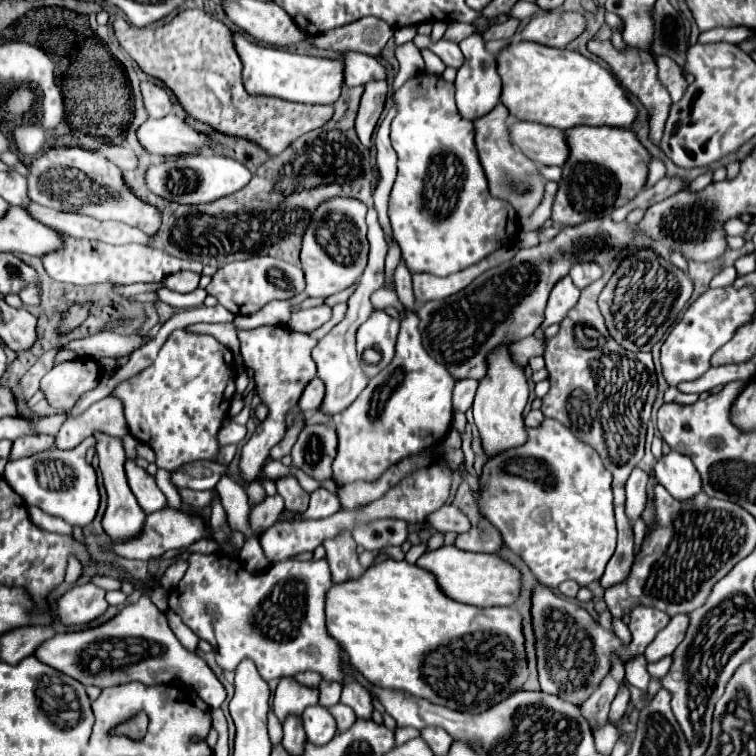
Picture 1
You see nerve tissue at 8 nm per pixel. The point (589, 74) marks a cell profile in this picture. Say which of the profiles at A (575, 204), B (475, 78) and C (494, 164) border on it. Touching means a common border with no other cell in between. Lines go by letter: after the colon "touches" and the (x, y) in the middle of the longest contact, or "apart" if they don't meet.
A: touches (598, 125)
B: touches (499, 77)
C: touches (506, 107)

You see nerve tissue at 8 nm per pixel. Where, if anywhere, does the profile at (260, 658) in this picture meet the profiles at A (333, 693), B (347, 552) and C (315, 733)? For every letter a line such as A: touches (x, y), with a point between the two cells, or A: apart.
A: touches (332, 680)
B: touches (329, 570)
C: apart

